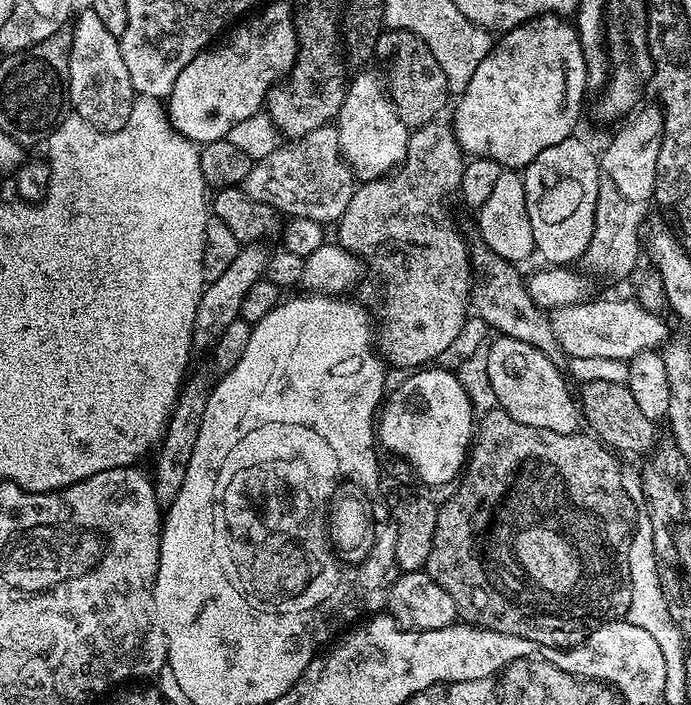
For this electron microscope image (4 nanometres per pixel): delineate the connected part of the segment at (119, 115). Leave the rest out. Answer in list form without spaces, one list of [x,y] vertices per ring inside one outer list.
[[[91,6],[84,8],[80,17],[77,15],[76,29],[71,29],[68,46],[68,99],[75,115],[82,117],[92,128],[99,132],[116,132],[126,126],[132,109],[134,93],[130,74],[126,71],[126,62],[122,62],[122,50],[119,39],[104,29],[100,19]]]

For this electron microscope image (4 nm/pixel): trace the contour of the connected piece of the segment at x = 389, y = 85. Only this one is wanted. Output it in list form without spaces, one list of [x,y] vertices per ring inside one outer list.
[[[406,30],[381,31],[377,38],[375,55],[388,56],[388,76],[386,72],[386,91],[392,100],[398,118],[409,130],[421,128],[424,124],[431,124],[444,108],[444,103],[450,99],[446,74],[442,74],[442,66],[438,66],[438,58],[430,54],[426,42]]]

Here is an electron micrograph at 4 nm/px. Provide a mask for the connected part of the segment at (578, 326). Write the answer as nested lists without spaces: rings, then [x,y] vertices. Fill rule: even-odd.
[[[639,299],[595,300],[571,304],[551,313],[552,330],[561,353],[572,360],[597,362],[627,362],[643,352],[655,352],[665,347],[668,324],[659,311],[643,308]]]

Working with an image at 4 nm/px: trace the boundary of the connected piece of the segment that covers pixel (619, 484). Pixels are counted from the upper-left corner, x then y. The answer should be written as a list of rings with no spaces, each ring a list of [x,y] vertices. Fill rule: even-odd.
[[[498,406],[479,417],[478,423],[474,428],[474,443],[471,445],[467,461],[462,469],[462,475],[459,477],[458,483],[455,485],[455,488],[457,487],[456,493],[454,493],[444,505],[441,503],[436,513],[434,542],[430,546],[430,558],[426,565],[426,571],[430,579],[434,582],[438,582],[438,586],[442,586],[442,590],[446,590],[446,594],[450,594],[450,598],[454,598],[454,606],[456,607],[459,619],[463,621],[463,623],[474,624],[478,628],[485,628],[491,632],[497,632],[498,634],[517,636],[520,639],[529,640],[534,644],[541,644],[544,648],[567,650],[583,644],[595,628],[600,628],[610,620],[619,620],[626,616],[628,608],[631,606],[631,584],[628,581],[627,551],[630,549],[632,531],[638,523],[638,516],[636,516],[636,508],[638,512],[638,504],[637,501],[636,504],[632,501],[631,494],[624,489],[624,478],[620,474],[620,464],[616,461],[619,459],[617,459],[617,457],[613,455],[605,445],[601,444],[595,436],[591,434],[585,434],[585,436],[583,436],[582,433],[583,431],[577,430],[570,434],[554,434],[554,430],[538,430],[534,426],[526,426],[522,422],[514,422],[514,418],[510,418],[510,414],[506,414]]]

